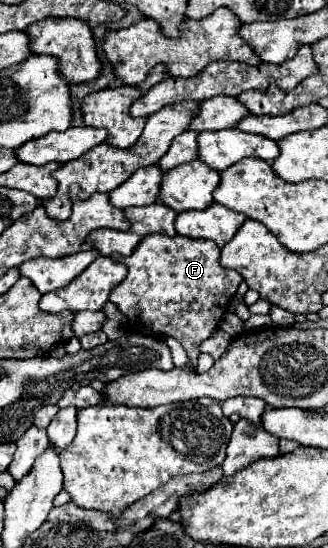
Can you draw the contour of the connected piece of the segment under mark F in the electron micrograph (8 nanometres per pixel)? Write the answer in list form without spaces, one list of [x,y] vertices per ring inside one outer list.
[[[149,235],[135,247],[133,255],[129,257],[113,255],[113,259],[125,263],[129,269],[125,281],[121,281],[109,295],[109,301],[113,301],[123,315],[127,315],[128,330],[159,339],[168,337],[179,339],[183,349],[187,351],[191,367],[195,367],[197,357],[199,357],[199,345],[219,327],[229,307],[229,301],[237,293],[237,287],[243,281],[243,277],[233,269],[221,267],[219,247],[213,241],[191,239],[191,237],[181,237],[181,235],[177,237]]]

